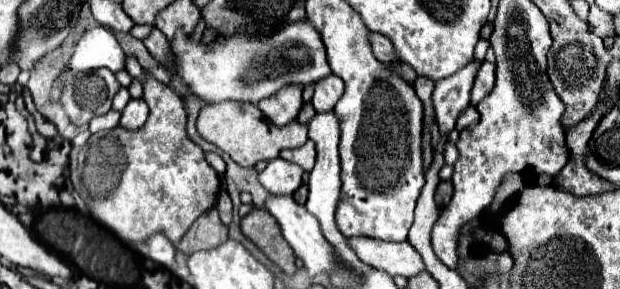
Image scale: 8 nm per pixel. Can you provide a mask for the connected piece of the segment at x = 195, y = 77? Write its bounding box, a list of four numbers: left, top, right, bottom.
[171,20,331,104]

